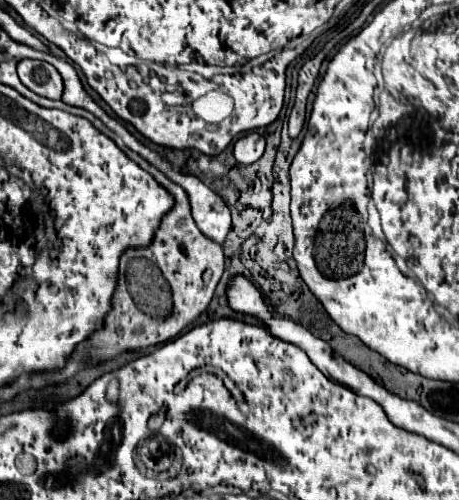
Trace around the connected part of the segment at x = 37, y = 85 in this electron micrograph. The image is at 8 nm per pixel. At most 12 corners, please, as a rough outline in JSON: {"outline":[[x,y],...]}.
{"outline":[[23,59],[21,83],[47,99],[61,99],[63,81],[45,61]]}

